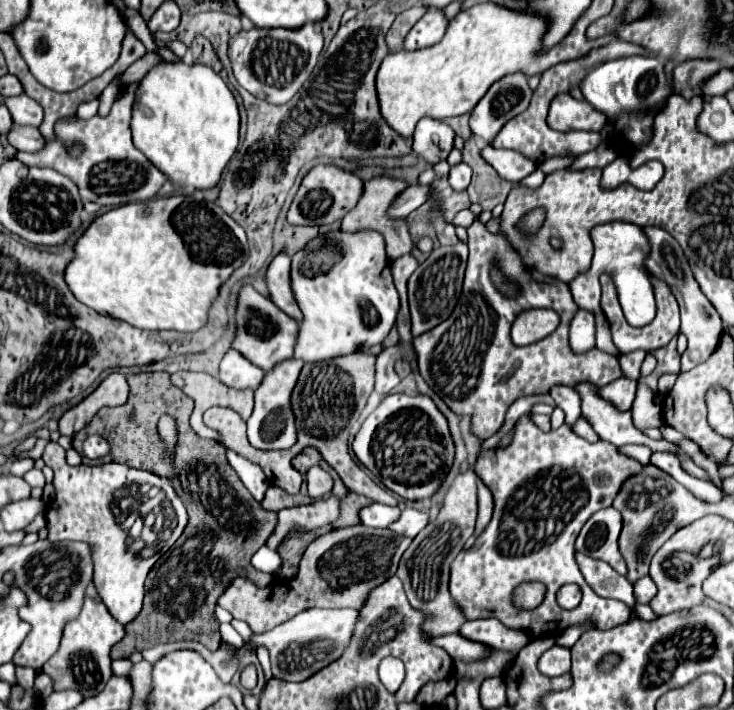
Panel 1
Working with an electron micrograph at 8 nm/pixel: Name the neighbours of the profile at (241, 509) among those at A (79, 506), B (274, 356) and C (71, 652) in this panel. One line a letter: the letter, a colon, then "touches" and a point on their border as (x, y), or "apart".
A: touches (173, 488)
B: apart
C: touches (117, 643)

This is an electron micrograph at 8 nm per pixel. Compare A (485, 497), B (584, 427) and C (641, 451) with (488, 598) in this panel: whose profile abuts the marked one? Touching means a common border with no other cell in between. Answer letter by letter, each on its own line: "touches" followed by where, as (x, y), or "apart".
A: touches (493, 503)
B: touches (583, 438)
C: touches (629, 456)

